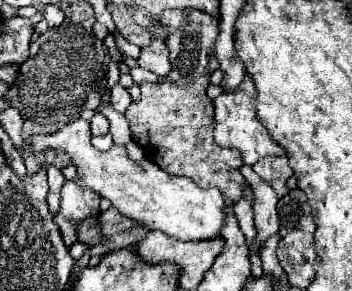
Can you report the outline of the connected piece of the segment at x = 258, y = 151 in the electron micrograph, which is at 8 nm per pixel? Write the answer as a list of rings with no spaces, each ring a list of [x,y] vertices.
[[[246,75],[244,81],[232,91],[232,93],[220,93],[218,99],[214,99],[214,107],[216,107],[216,117],[214,117],[214,139],[220,147],[232,147],[238,149],[242,153],[242,161],[246,165],[254,165],[256,161],[260,161],[262,157],[268,155],[286,155],[286,151],[282,149],[282,145],[278,145],[270,133],[266,131],[266,127],[258,121],[256,117],[256,109],[254,109],[254,97],[256,97],[256,87],[254,81]]]

